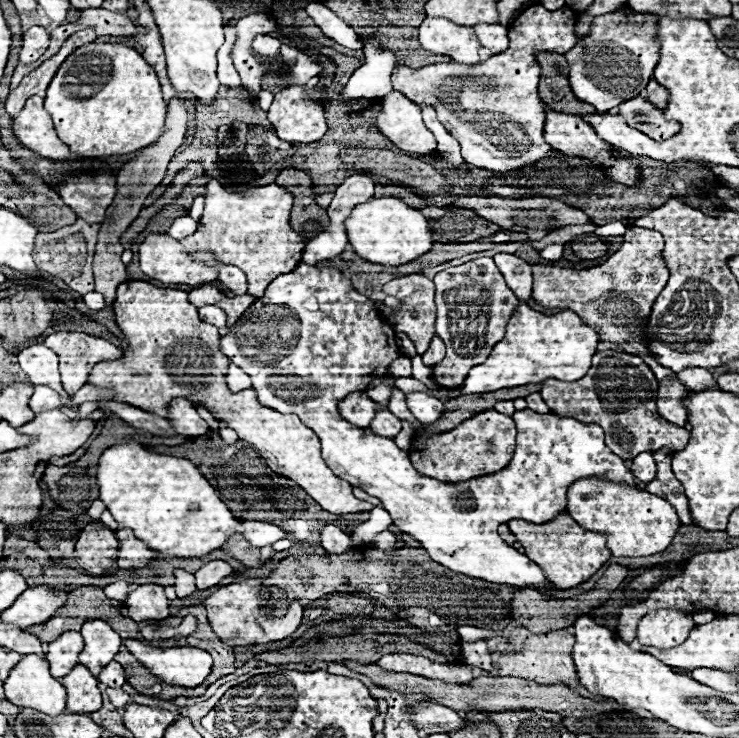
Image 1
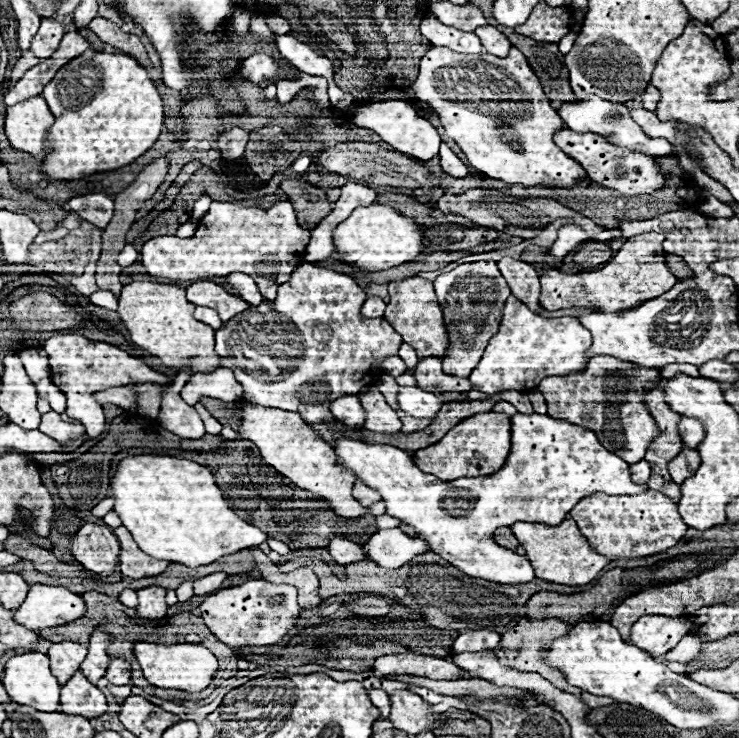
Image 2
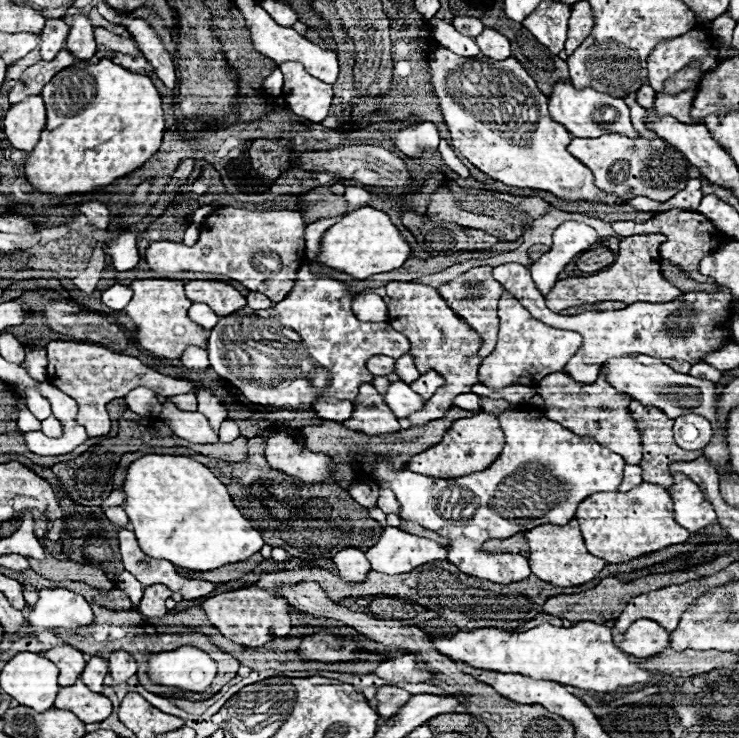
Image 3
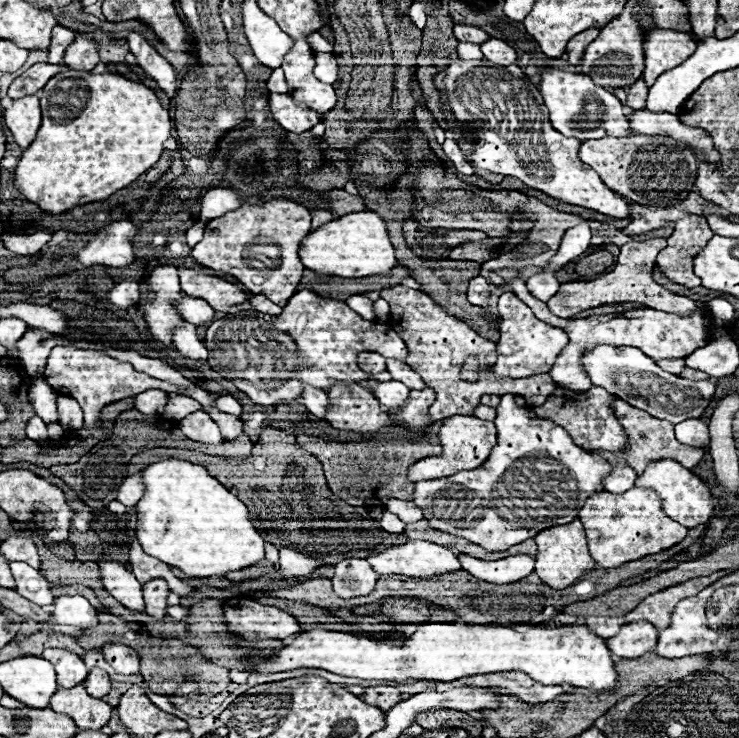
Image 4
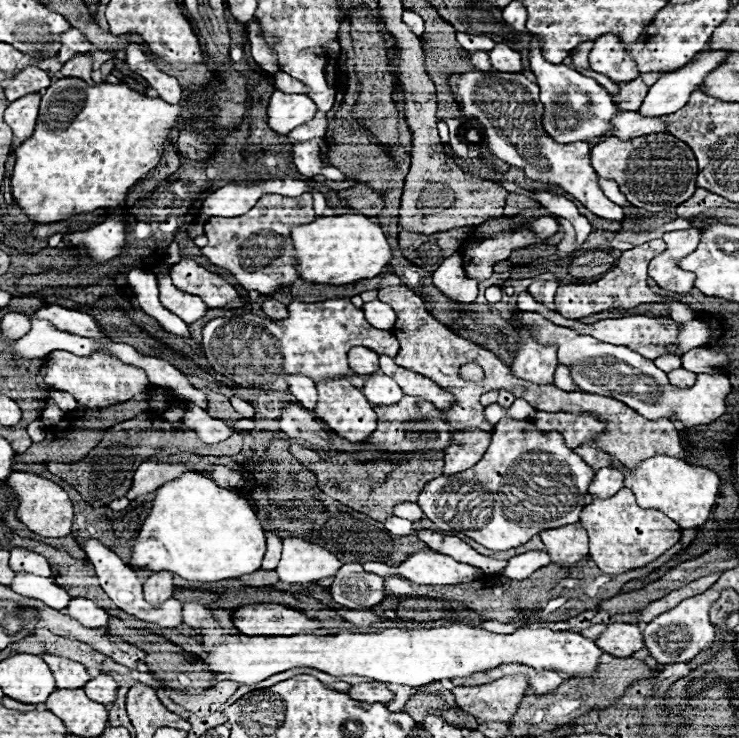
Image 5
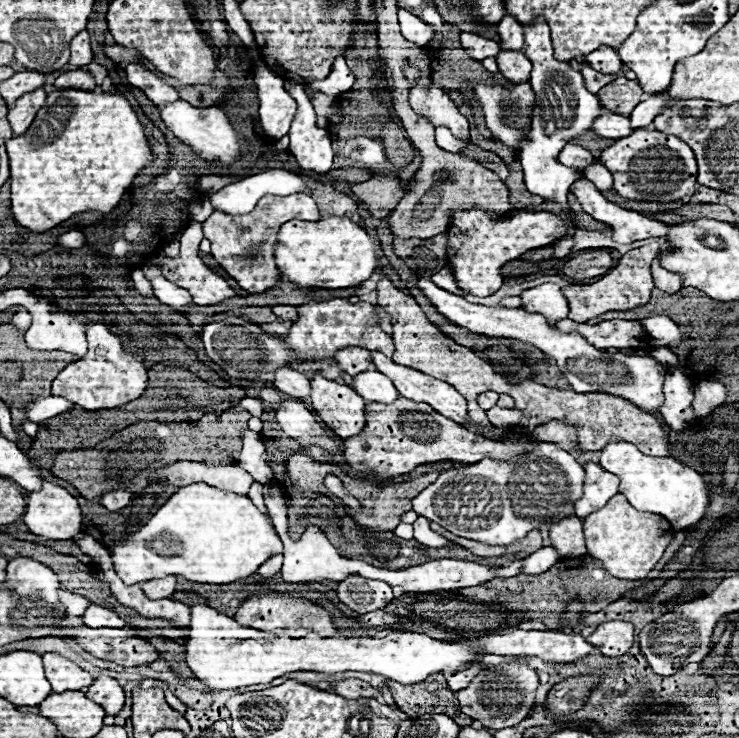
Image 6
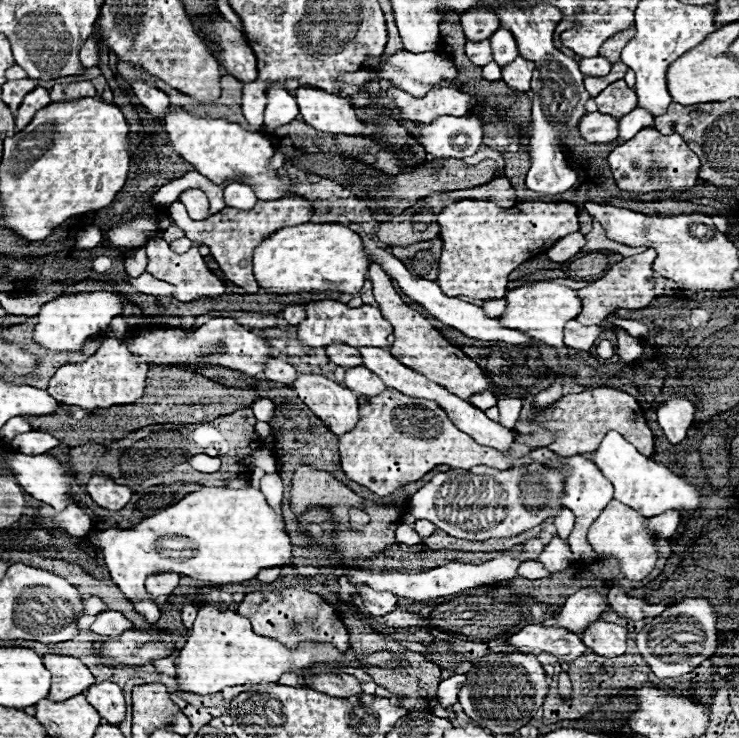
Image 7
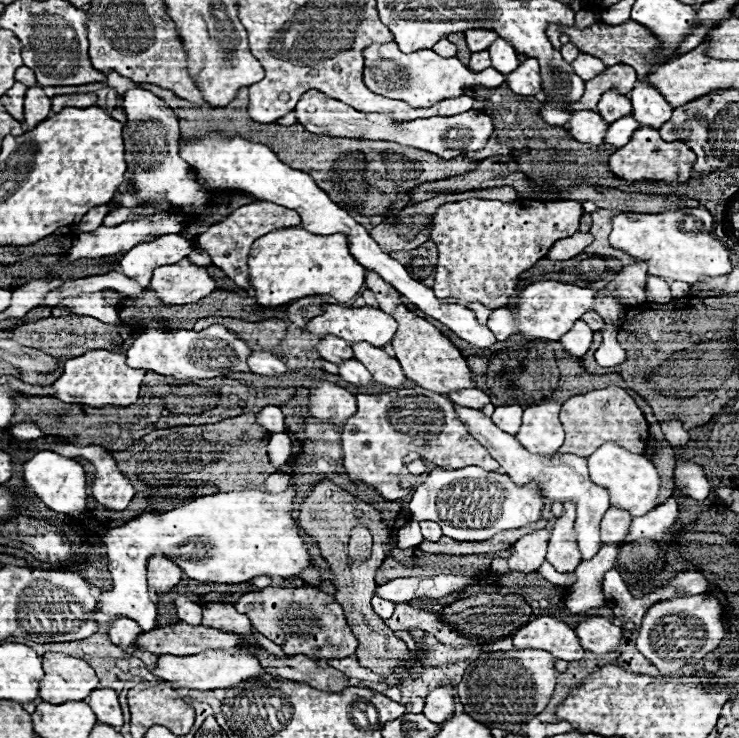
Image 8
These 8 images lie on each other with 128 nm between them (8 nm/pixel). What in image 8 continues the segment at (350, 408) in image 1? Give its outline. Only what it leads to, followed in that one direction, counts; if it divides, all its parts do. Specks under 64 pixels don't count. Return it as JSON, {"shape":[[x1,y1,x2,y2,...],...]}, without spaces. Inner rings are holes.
{"shape":[[252,350,252,354,248,356,248,366,250,366,250,372,258,376,282,376,288,372,288,366,284,364,284,360,276,358,266,350]]}

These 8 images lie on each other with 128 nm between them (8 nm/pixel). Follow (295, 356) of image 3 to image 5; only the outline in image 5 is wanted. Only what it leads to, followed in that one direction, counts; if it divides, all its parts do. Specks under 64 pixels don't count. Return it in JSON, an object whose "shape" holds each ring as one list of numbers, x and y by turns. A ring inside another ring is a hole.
{"shape":[[350,298,312,304,292,302,288,312,290,316,278,322,254,314,210,320,202,330,202,346,212,368,224,376,234,378,234,382,240,386,250,388,262,386,282,376,274,372,302,374,316,382,352,374,346,362,346,354,354,346,366,346,378,354,388,354,390,358,398,354,398,340,394,334,370,326,362,308,356,308]]}

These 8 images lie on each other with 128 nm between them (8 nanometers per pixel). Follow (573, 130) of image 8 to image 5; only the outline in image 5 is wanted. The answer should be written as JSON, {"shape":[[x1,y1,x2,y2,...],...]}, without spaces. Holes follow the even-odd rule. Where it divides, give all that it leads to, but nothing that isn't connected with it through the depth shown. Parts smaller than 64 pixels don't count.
{"shape":[[618,112,614,116,614,132,612,136,620,140,630,140,646,134,656,134,656,132,666,132,666,122,660,118,644,118,638,112]]}

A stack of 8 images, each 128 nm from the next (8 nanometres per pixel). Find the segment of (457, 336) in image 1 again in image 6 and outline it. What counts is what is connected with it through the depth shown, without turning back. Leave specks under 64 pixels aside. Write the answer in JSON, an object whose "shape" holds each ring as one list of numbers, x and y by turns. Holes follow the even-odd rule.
{"shape":[[444,266,438,274,434,274,432,276,432,282,434,284,438,284,440,288,444,288,444,290,448,290,448,292,452,292,452,294,458,294,458,296,466,296,460,288,456,288,456,282,454,282,454,276,452,276,452,270,450,270,450,266]]}

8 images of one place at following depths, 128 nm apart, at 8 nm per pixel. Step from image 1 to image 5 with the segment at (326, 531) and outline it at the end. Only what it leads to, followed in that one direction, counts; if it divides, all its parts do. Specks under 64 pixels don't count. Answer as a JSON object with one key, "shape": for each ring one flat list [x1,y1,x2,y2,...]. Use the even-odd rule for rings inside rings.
{"shape":[[344,564,334,576,330,594,344,608,372,608,386,598,384,578,364,572,362,564]]}

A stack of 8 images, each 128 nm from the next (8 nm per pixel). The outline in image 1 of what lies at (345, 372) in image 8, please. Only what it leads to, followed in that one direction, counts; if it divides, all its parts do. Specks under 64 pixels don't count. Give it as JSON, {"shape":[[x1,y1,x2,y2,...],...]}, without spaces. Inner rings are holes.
{"shape":[[426,392,406,394,406,404,408,404,408,410,414,414,414,418,420,420,422,424,434,424,444,412,444,402]]}

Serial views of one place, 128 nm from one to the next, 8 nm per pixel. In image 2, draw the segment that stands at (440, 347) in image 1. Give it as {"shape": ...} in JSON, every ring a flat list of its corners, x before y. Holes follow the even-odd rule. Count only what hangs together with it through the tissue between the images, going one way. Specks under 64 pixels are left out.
{"shape":[[426,358,418,362,414,370,416,386,426,388,426,392,470,392,468,378,452,378,442,372,440,358]]}

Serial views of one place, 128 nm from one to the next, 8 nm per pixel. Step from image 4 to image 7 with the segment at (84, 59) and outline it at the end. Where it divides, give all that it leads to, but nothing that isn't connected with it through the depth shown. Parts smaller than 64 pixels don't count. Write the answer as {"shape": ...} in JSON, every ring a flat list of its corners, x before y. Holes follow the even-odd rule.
{"shape":[[76,82,76,84,56,84,50,90,52,102,58,100,80,100,82,96,96,96,96,90,90,82]]}

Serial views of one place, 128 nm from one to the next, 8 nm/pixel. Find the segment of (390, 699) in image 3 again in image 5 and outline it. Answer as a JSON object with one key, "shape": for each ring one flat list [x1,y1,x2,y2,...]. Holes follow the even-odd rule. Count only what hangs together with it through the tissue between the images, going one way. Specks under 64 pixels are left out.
{"shape":[[374,682,354,684,348,690,348,696,362,702,382,702,382,704,392,700,392,692,386,688,386,684,374,684]]}

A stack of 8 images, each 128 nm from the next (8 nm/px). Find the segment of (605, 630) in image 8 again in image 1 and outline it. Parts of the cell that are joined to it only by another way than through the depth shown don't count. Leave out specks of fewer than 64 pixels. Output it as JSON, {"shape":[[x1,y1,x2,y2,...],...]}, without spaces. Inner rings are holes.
{"shape":[[656,610,638,622,636,640,642,646,668,650,682,644,694,626,692,614,678,610]]}

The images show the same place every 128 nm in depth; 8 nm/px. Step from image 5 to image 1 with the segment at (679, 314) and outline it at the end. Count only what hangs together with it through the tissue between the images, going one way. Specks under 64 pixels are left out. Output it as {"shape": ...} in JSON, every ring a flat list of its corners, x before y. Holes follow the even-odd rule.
{"shape":[[630,226,624,234,622,248,600,266,574,270,574,268,534,264,532,266,532,272,534,272,532,298,544,308,568,308,578,312,582,322,600,334,602,342,608,342,614,348,622,348,624,352,640,356,658,378,660,416,670,420,672,424,684,426,688,412,680,404,680,400,682,396,688,394,688,390,680,384,680,380,674,376,670,368,660,366,654,360,654,356,646,352,646,342,644,342,644,326,650,316,650,306,670,278,670,272,662,258,662,248,664,248,664,238,660,232],[594,280,600,280,600,282,594,282]]}

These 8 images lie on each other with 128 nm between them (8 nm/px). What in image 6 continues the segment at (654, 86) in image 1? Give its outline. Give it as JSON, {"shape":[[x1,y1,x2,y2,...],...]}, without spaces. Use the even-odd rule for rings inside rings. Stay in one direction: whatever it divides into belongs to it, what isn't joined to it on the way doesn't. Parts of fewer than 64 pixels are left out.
{"shape":[[620,76,612,84,606,84,606,88,602,88,598,92,598,98,600,104,610,112,622,112,622,116,628,116,634,110,634,106,642,100,642,94,644,92,638,82]]}

